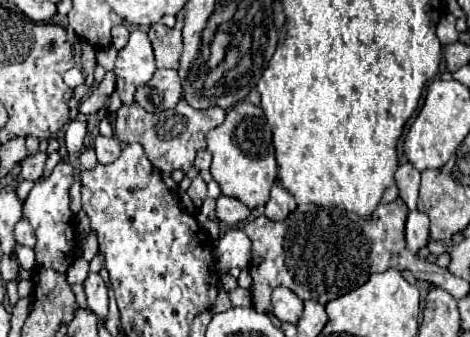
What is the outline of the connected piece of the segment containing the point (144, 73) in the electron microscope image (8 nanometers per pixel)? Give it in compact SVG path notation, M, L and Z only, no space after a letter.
M134 29L130 33L128 45L118 53L116 59L116 91L120 93L122 103L134 103L136 87L148 83L156 71L152 43L148 33L142 29Z

